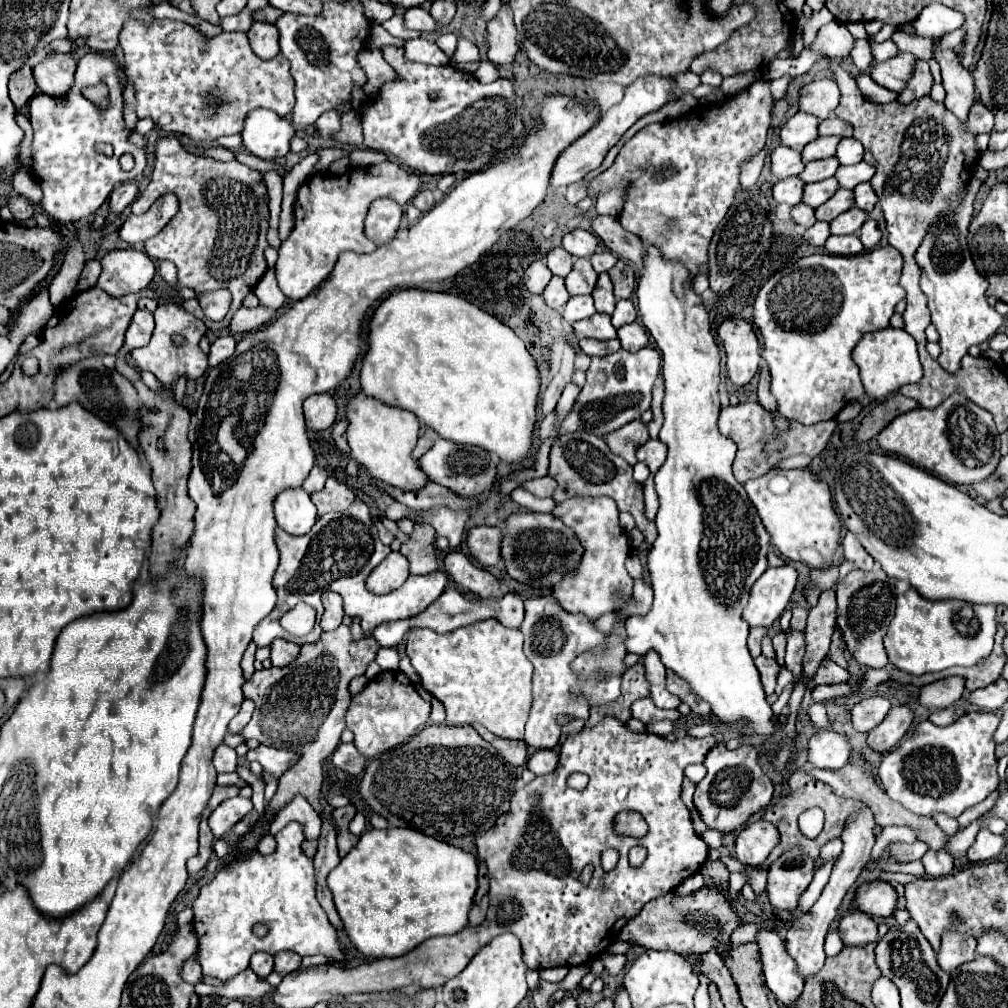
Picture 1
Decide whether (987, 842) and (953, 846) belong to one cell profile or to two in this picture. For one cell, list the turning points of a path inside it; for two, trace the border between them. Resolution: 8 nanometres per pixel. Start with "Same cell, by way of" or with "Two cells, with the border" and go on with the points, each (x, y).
Two cells, with the border (966, 853), (970, 849), (970, 846), (972, 846), (972, 844), (974, 843), (977, 833), (983, 827)

